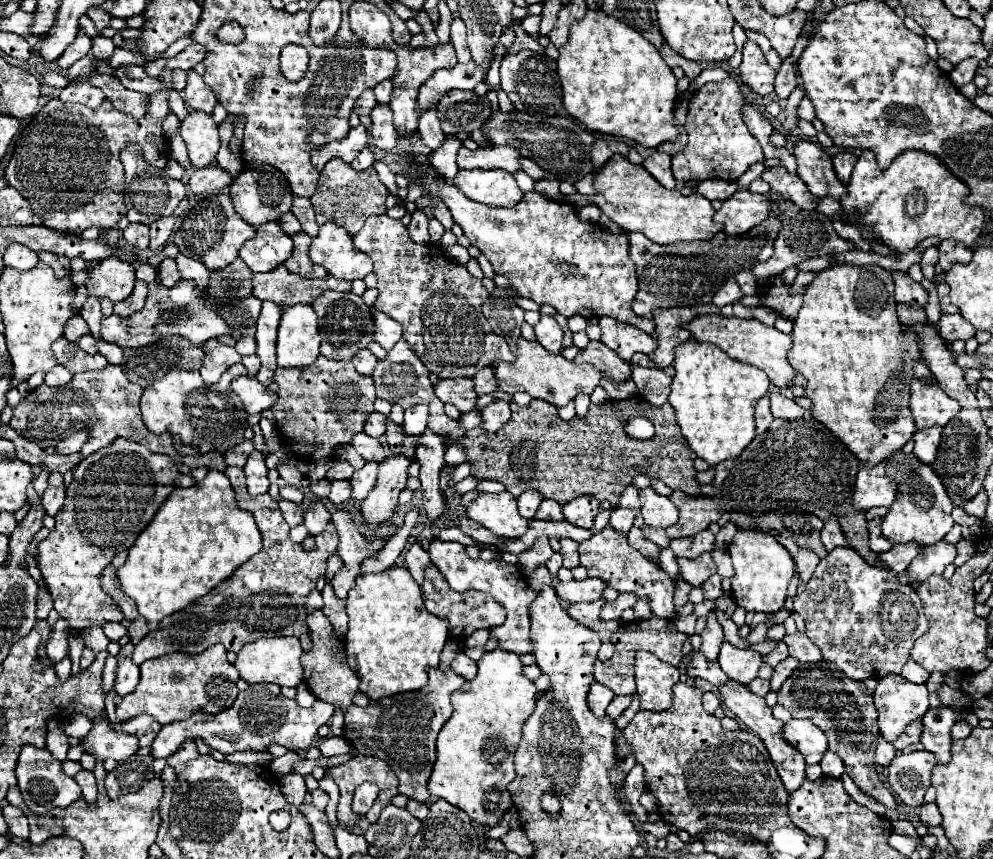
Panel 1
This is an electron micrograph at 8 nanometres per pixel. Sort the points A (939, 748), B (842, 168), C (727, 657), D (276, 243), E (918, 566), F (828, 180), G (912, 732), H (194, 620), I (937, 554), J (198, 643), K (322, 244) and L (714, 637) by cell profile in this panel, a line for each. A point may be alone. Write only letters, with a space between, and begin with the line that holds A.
A
B
C
D
E I
F
G
H J
K
L

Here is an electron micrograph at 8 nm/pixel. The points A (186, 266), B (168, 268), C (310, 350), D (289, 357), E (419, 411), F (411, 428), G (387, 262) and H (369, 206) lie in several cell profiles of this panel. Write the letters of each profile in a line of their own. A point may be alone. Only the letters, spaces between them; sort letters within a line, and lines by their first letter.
A
B
C D
E F
G
H

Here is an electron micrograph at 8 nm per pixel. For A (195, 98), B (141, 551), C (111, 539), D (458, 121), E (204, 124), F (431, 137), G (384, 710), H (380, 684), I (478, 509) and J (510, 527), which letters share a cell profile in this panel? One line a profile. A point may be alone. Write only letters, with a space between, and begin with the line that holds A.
A
B
C
D
E
F
G
H
I J

